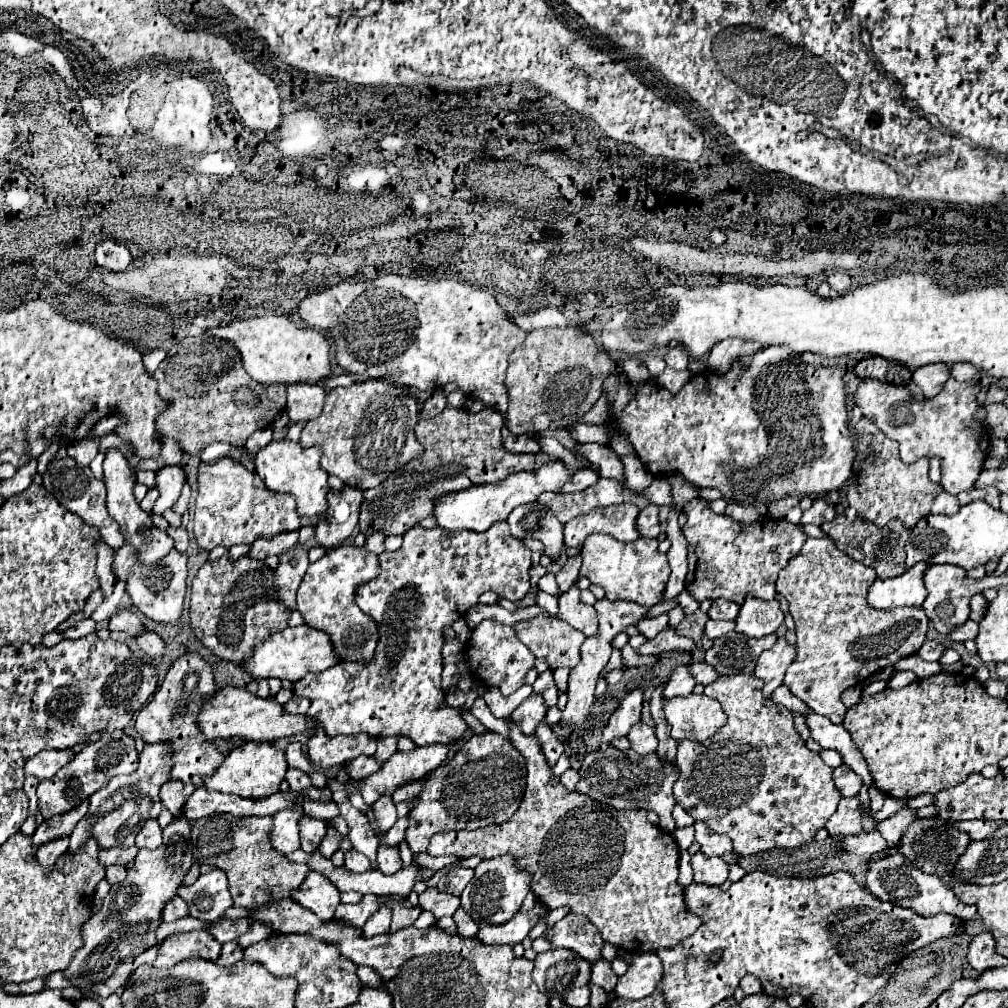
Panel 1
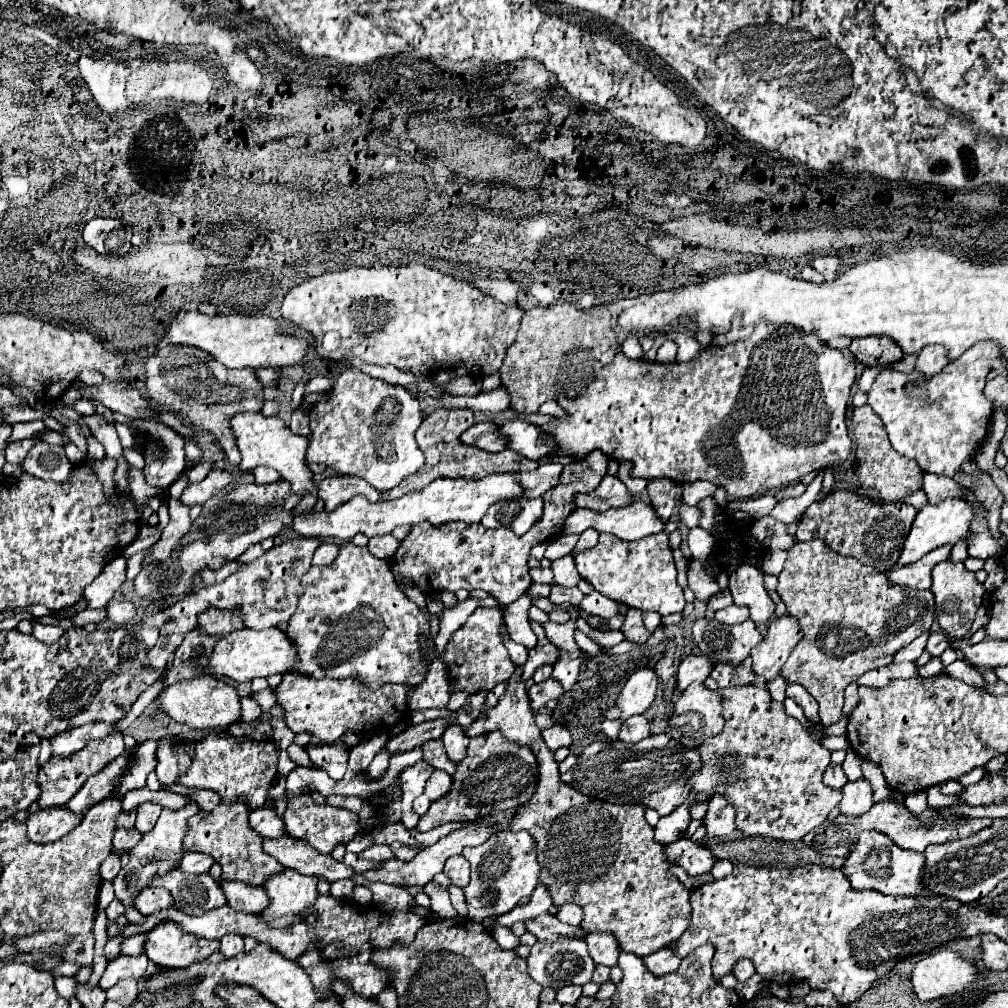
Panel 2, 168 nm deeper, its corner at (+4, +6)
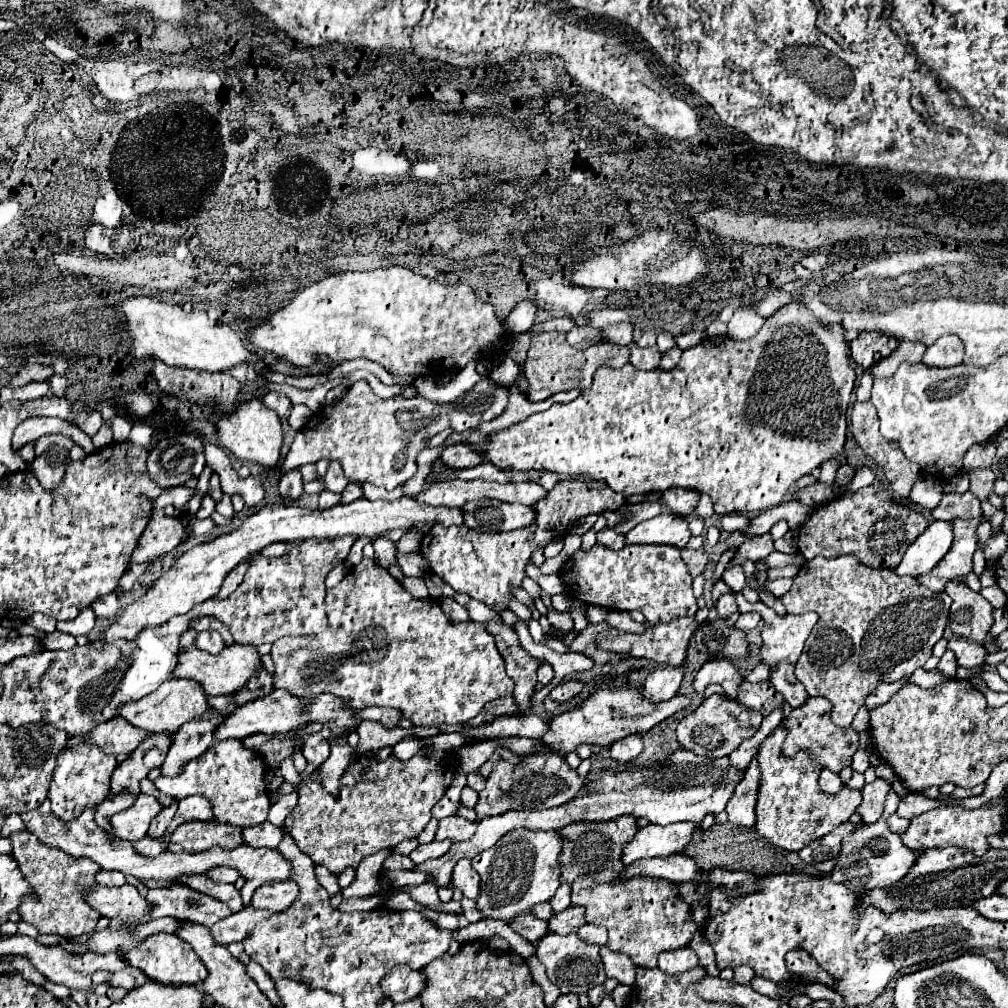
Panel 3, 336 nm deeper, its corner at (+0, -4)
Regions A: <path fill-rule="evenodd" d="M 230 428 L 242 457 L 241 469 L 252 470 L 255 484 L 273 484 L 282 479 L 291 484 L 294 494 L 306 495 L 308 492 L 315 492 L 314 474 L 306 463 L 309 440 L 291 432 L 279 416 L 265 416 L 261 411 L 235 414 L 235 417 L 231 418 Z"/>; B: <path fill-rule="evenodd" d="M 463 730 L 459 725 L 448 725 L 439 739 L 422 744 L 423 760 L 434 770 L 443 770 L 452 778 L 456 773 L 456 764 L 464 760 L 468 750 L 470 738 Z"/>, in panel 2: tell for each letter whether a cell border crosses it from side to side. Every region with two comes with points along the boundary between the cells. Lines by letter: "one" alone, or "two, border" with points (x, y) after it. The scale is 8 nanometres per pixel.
A: two, border (252, 470), (258, 465), (265, 465), (274, 468), (282, 478)
B: two, border (440, 738), (447, 757), (455, 765)

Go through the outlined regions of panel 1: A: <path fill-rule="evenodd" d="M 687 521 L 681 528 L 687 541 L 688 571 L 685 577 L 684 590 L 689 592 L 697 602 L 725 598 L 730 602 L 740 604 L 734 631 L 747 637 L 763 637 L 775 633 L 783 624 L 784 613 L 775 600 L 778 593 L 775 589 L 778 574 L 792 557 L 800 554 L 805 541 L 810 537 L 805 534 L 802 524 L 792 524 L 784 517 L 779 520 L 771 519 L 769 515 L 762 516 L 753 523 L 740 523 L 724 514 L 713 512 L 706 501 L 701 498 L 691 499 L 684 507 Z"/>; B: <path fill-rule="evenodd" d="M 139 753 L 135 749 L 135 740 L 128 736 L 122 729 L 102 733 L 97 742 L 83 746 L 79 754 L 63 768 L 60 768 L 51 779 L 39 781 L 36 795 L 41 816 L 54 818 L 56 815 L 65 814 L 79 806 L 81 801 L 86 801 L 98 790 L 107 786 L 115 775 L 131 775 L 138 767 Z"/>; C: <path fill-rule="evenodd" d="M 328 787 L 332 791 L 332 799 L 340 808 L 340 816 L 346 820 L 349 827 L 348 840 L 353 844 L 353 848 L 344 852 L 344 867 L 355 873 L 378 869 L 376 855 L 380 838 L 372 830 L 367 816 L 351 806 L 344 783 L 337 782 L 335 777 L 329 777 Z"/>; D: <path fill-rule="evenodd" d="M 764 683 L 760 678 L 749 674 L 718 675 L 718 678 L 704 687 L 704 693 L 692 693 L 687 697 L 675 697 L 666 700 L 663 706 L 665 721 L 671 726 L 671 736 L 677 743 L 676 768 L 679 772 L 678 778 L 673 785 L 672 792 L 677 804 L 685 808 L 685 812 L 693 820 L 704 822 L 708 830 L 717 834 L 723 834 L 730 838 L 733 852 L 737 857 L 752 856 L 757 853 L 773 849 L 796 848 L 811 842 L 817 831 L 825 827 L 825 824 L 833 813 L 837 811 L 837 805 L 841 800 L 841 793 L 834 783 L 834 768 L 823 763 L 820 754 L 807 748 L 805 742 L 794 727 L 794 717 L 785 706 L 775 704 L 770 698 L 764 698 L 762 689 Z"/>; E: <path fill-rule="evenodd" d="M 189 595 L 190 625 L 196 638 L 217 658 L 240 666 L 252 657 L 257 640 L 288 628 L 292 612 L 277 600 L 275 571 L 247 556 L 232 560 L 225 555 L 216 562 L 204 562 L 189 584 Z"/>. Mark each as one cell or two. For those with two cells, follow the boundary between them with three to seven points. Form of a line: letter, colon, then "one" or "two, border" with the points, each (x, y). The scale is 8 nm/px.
A: two, border (774, 599), (760, 599), (750, 596), (740, 605)
B: one
C: two, border (353, 848), (368, 859), (370, 870)
D: two, border (704, 693), (720, 704), (726, 716), (725, 722), (703, 741), (678, 741)
E: one

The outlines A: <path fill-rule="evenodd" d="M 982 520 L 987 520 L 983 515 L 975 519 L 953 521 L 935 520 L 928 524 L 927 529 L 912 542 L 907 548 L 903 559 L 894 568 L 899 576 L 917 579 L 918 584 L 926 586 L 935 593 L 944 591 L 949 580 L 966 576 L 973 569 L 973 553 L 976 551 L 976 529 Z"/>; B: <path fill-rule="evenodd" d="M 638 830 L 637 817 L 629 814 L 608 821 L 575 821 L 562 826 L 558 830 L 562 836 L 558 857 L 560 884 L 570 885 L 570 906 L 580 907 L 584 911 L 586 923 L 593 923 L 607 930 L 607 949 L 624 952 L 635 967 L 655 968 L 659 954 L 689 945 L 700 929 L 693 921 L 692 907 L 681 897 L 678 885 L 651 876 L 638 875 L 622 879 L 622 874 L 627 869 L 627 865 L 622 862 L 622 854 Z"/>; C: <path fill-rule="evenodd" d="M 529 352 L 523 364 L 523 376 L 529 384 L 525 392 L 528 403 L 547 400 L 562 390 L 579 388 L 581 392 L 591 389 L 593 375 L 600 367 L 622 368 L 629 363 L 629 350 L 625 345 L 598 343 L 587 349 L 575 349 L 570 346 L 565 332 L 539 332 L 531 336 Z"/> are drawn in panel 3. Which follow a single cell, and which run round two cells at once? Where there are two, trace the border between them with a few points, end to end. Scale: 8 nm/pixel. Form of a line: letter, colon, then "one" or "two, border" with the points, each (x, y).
A: two, border (952, 521), (952, 541), (948, 551), (929, 571), (922, 573), (917, 578)
B: one
C: one

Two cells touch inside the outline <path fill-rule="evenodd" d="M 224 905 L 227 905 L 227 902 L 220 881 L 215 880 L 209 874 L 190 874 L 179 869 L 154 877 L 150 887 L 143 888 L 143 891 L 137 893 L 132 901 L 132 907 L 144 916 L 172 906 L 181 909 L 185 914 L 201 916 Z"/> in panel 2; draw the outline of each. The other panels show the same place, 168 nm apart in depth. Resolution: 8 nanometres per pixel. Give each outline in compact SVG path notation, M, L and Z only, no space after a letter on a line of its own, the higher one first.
M174 869L151 880L150 887L160 887L171 893L173 907L185 914L201 916L227 905L220 881L209 874L190 874Z
M160 887L143 888L143 891L137 893L132 901L132 907L135 907L135 910L138 910L144 916L163 911L163 909L172 906L171 893Z

